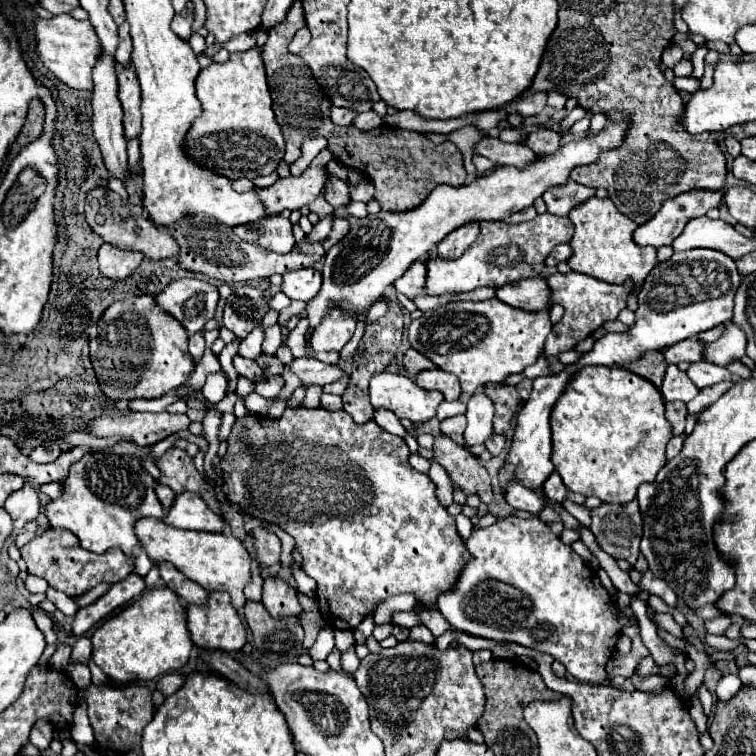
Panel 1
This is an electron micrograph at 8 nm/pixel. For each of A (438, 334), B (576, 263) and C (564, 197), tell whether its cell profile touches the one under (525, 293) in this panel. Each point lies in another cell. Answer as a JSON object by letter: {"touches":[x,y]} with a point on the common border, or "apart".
{"A":{"touches":[518,307]},"B":"apart","C":"apart"}

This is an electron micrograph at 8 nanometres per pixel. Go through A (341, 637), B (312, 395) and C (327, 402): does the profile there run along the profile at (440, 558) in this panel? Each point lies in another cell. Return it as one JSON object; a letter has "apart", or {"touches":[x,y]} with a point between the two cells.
{"A":{"touches":[343,629]},"B":{"touches":[309,408]},"C":{"touches":[330,409]}}

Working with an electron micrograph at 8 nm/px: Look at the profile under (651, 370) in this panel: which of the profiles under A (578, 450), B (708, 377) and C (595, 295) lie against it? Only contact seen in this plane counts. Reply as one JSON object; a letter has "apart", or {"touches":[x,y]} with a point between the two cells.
{"A":{"touches":[643,377]},"B":"apart","C":"apart"}

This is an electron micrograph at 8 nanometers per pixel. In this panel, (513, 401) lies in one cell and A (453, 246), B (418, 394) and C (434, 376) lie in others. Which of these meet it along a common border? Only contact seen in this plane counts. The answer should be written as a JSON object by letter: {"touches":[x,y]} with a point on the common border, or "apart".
{"A":"apart","B":"apart","C":"apart"}

